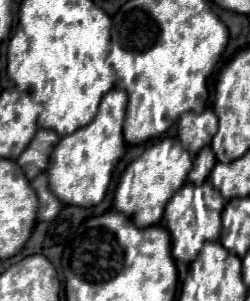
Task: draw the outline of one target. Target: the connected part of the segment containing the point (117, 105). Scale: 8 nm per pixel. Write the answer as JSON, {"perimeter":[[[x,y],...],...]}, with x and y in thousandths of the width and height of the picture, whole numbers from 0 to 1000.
{"perimeter":[[[488,296],[432,302],[400,336],[376,402],[280,449],[256,449],[224,495],[208,502],[192,548],[200,628],[256,681],[376,688],[416,661],[448,595],[448,561],[504,502],[504,475],[488,455],[504,349],[512,349],[504,302]]]}

